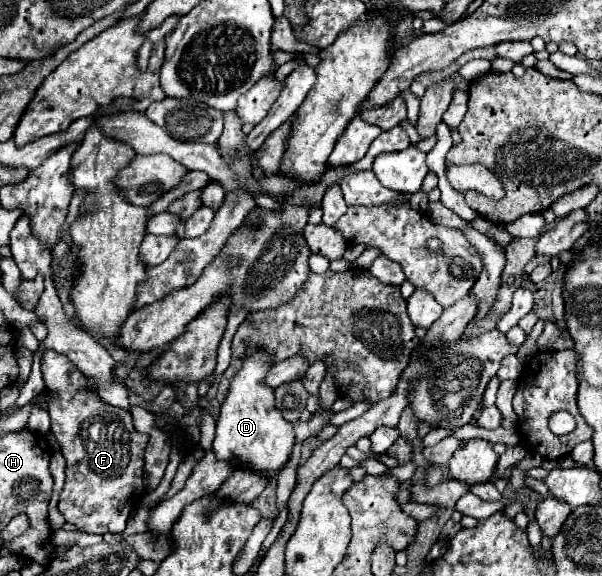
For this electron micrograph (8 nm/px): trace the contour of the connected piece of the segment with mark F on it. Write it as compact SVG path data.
M46 350L42 356L42 376L48 390L52 434L66 458L66 484L58 510L80 532L122 534L138 500L148 434L140 434L134 428L130 412L112 408L96 392L90 392L86 376L68 356Z

